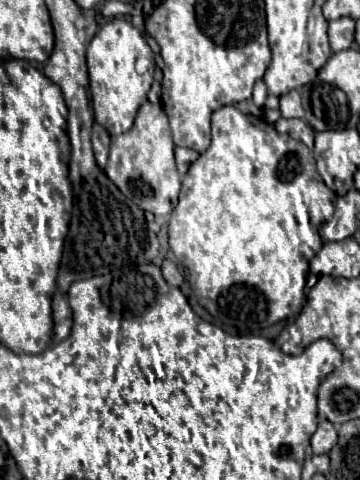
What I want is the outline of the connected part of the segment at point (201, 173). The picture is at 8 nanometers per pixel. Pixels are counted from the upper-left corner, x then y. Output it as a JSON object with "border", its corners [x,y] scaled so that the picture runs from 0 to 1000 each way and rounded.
{"border":[[[650,219],[611,223],[611,227],[600,227],[600,235],[589,235],[589,298],[567,319],[556,319],[556,327],[528,344],[517,369],[506,373],[500,419],[494,419],[489,435],[472,444],[472,469],[467,469],[472,519],[483,523],[489,540],[506,548],[517,583],[533,602],[533,613],[522,623],[525,633],[558,665],[583,673],[594,673],[589,665],[600,665],[622,677],[642,677],[642,696],[694,698],[694,694],[706,694],[706,685],[728,685],[728,681],[744,681],[744,677],[761,677],[761,673],[794,665],[811,648],[833,652],[833,644],[844,635],[844,594],[850,594],[858,569],[858,544],[897,513],[889,490],[861,469],[850,402],[878,402],[867,394],[900,394],[900,390],[914,394],[878,356],[878,335],[867,327],[867,315],[839,294],[783,285],[756,265],[756,258],[728,246],[706,244],[706,240],[678,240]]]}

